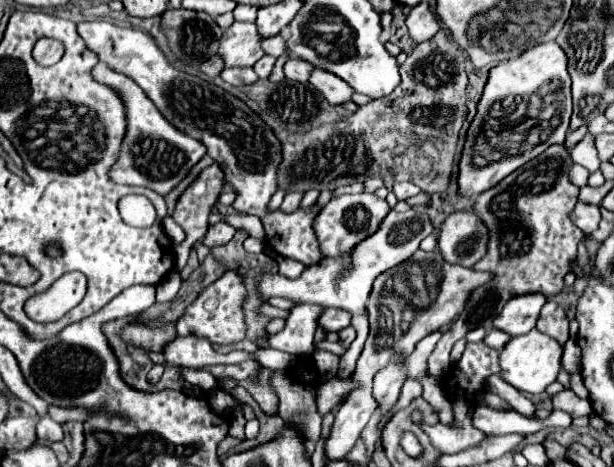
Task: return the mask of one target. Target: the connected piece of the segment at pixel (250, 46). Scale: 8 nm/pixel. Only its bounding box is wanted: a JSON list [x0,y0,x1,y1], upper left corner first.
[219,22,265,66]

